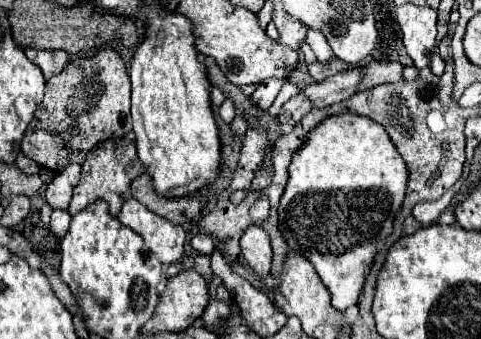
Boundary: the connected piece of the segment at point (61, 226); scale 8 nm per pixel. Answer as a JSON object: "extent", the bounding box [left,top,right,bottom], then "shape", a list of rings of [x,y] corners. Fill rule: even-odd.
{"extent":[49,210,71,238],"shape":[[[53,210],[49,228],[51,228],[51,232],[53,232],[55,236],[63,238],[63,236],[67,234],[67,230],[69,230],[69,222],[71,222],[71,216],[69,216],[67,210]]]}

